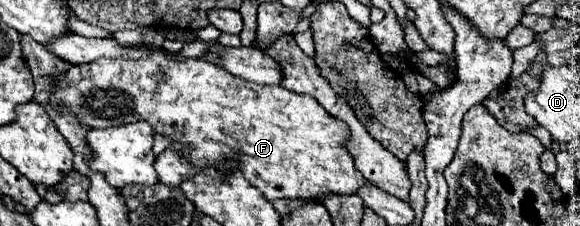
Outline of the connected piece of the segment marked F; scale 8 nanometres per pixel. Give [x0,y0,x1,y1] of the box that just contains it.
[52,44,366,200]

